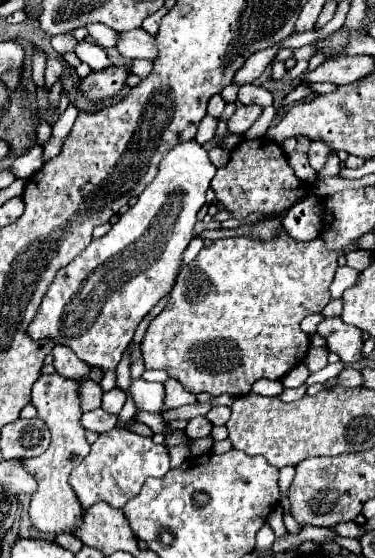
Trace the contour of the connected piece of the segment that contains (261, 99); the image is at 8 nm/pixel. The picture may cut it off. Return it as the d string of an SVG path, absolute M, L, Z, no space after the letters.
M245 84L237 92L237 102L241 102L241 104L257 104L261 108L267 108L267 106L271 106L271 92L267 92L261 86Z

